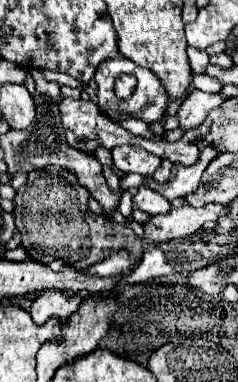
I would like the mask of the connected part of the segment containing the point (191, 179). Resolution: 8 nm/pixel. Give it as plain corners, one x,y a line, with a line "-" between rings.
203,149
199,161
193,167
173,167
171,169
171,177
167,183
159,185
155,183
151,177
145,177
143,185
151,187
155,191
159,191
167,201
173,201
177,197
187,197
189,193
193,193
199,185
199,179
205,171
205,167
217,157
217,149

